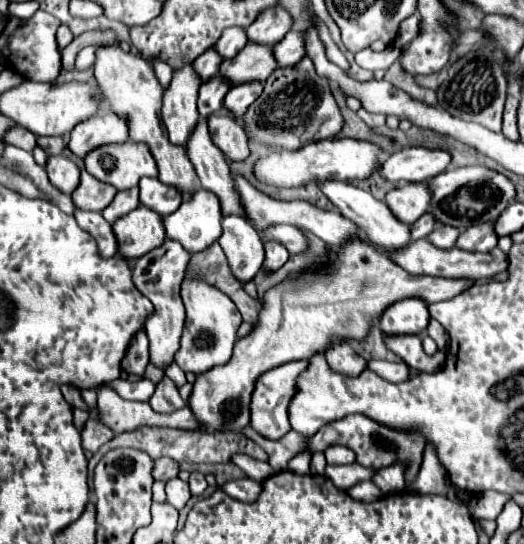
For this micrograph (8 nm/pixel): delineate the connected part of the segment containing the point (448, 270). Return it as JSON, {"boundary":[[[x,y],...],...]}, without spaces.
{"boundary":[[[428,239],[412,241],[406,249],[390,255],[394,263],[404,267],[410,275],[430,275],[430,277],[444,277],[444,279],[490,279],[508,267],[508,257],[496,247],[490,253],[468,253],[462,249],[438,249]]]}

